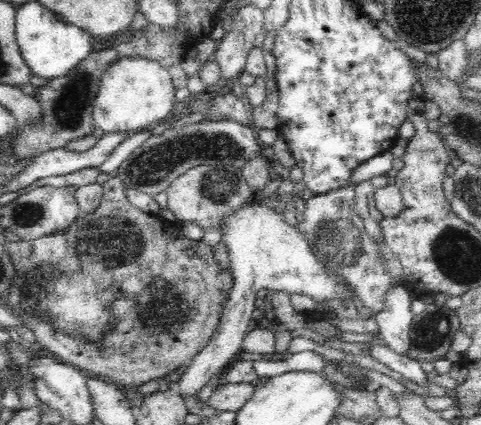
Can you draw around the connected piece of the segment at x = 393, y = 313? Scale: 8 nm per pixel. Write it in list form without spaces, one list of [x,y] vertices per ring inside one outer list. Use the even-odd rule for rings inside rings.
[[[400,284],[392,285],[384,295],[382,309],[371,313],[383,341],[400,355],[408,356],[413,315],[410,310],[410,292]]]

